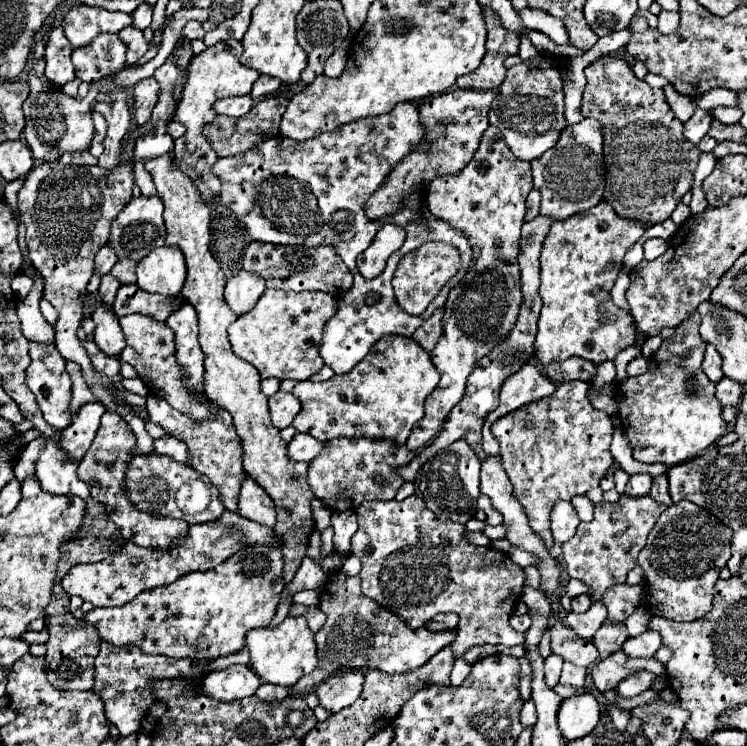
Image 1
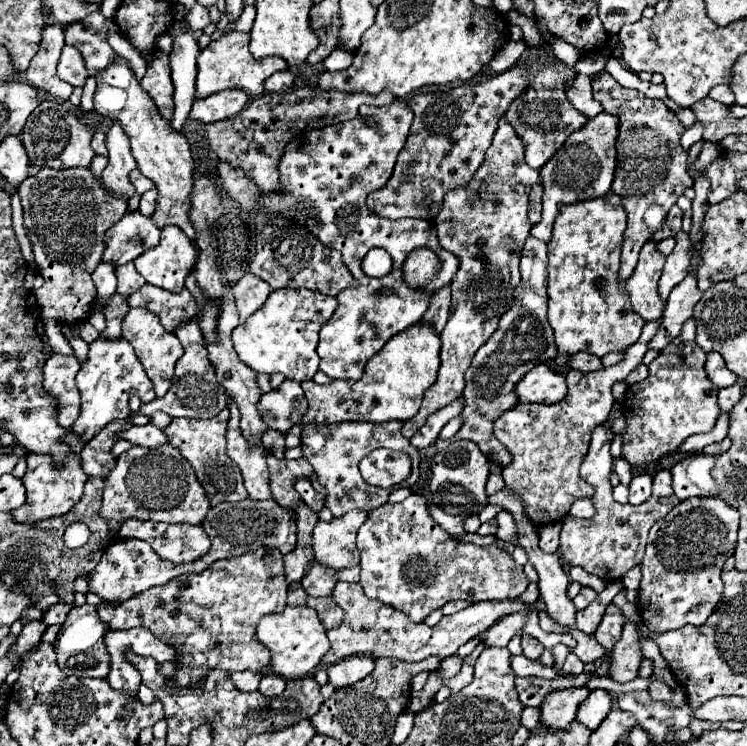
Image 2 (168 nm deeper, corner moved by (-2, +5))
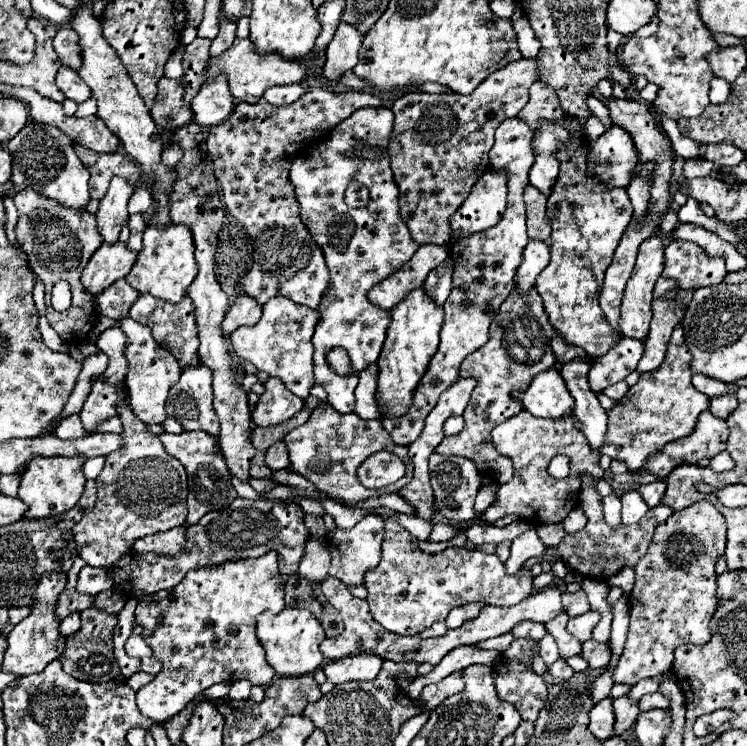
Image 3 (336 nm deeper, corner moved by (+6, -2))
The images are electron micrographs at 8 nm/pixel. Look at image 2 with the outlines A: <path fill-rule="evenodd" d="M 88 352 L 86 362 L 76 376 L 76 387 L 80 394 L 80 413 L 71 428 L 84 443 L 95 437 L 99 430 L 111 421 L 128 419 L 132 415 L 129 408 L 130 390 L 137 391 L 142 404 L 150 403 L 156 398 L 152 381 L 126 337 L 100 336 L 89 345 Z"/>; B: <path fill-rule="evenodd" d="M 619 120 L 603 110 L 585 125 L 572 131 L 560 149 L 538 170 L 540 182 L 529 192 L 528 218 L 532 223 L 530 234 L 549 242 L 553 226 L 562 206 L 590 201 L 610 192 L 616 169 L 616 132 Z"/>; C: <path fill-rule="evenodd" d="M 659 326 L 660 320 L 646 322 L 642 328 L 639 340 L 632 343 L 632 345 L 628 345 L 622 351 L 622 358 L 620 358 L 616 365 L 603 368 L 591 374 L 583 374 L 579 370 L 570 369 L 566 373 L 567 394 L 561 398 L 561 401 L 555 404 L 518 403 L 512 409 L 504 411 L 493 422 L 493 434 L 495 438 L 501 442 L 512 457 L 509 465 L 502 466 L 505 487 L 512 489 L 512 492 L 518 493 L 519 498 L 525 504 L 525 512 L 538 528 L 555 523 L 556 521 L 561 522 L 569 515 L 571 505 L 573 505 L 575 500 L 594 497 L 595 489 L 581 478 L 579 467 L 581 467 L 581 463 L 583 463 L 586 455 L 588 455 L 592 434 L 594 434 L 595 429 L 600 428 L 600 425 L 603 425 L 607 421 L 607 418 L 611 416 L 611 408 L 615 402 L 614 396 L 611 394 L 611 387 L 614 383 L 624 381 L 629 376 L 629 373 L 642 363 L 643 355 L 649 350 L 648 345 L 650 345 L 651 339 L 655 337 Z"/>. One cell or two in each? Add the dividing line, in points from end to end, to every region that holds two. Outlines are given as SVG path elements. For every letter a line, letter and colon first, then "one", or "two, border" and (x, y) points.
A: one
B: two, border (540, 182), (542, 186), (541, 211), (539, 219), (532, 224)
C: one

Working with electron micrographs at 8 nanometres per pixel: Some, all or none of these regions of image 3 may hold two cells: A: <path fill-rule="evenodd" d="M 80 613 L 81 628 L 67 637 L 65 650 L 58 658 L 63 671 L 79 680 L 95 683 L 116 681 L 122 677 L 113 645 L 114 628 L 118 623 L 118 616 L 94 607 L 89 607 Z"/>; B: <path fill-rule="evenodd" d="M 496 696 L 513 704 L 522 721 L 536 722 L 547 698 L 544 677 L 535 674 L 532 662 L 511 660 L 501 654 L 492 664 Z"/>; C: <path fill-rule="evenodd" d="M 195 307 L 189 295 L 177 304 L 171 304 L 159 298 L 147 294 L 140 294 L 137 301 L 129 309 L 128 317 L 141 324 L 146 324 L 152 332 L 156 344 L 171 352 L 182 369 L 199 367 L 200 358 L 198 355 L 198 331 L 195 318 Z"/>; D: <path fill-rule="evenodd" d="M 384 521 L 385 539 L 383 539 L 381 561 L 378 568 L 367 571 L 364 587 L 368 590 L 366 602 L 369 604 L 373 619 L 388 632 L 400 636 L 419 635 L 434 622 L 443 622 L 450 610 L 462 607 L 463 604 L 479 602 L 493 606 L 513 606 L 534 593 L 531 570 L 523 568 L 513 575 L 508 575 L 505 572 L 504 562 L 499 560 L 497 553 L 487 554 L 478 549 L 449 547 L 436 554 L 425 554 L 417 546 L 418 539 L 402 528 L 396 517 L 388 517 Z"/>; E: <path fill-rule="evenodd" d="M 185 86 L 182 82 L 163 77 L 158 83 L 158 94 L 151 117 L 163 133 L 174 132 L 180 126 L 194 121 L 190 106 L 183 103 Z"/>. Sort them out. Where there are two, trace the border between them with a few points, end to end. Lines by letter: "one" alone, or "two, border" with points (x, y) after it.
A: one
B: one
C: one
D: one
E: one

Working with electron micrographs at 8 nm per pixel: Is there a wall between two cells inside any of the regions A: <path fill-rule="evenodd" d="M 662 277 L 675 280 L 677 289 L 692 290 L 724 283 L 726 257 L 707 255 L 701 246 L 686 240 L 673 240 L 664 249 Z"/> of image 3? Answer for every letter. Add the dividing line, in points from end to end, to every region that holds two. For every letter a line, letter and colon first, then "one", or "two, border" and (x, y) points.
A: one

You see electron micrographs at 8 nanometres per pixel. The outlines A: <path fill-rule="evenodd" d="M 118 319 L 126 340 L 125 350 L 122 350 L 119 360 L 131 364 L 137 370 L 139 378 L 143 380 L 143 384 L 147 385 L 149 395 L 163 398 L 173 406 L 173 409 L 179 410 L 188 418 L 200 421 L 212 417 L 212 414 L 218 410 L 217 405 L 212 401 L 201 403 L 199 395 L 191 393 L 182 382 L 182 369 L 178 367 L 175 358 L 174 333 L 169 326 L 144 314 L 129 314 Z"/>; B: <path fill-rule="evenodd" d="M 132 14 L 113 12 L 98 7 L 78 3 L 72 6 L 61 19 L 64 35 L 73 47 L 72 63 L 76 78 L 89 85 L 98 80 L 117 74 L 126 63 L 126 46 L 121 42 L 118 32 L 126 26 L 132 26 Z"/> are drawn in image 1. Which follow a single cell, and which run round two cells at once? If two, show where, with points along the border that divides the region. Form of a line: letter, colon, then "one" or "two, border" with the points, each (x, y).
A: one
B: two, border (117, 33), (100, 32), (86, 45), (74, 49)

